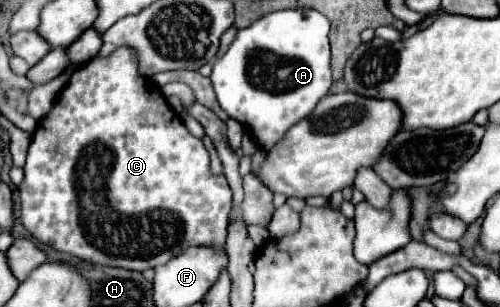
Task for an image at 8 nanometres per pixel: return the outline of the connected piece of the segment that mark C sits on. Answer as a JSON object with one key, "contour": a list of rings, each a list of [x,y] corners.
{"contour":[[[120,47],[106,59],[92,59],[84,67],[76,69],[70,77],[68,85],[58,95],[52,111],[38,123],[38,129],[34,133],[32,145],[28,149],[28,159],[24,165],[24,181],[18,187],[20,193],[20,209],[22,209],[22,225],[42,243],[48,243],[60,251],[66,251],[70,255],[76,255],[84,261],[96,263],[96,265],[112,265],[122,267],[130,271],[146,271],[152,267],[158,267],[166,261],[170,261],[172,255],[178,255],[180,251],[194,247],[194,245],[224,245],[226,241],[226,227],[228,227],[228,215],[232,207],[232,191],[228,187],[228,181],[224,175],[214,175],[210,171],[210,159],[208,151],[202,143],[202,139],[194,137],[186,125],[182,125],[182,119],[170,109],[166,97],[160,93],[158,87],[150,85],[140,73],[138,73],[138,61],[134,55],[134,49]]]}

